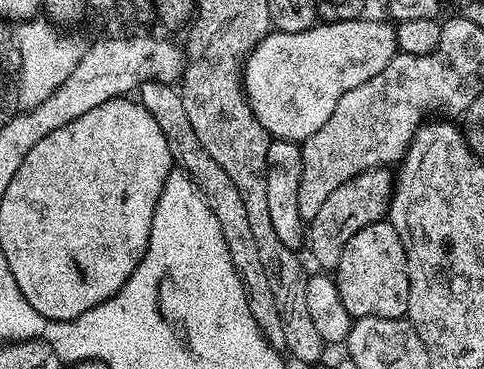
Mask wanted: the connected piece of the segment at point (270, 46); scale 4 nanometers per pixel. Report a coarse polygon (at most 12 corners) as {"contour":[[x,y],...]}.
{"contour":[[389,20],[270,32],[253,114],[298,144],[399,53]]}

